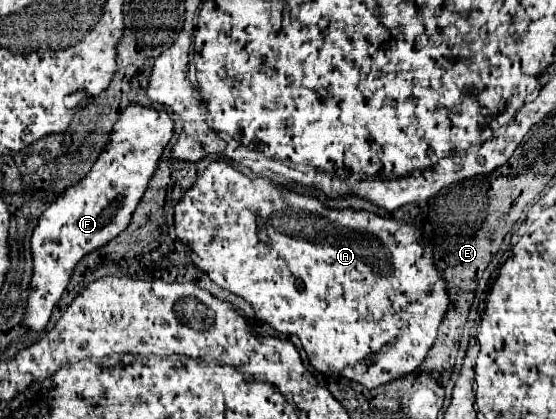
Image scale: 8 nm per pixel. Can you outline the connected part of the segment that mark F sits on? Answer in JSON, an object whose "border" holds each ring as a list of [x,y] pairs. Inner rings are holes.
{"border":[[[130,103],[112,127],[106,147],[100,151],[90,173],[68,187],[42,213],[32,235],[34,275],[30,281],[30,297],[26,305],[24,325],[42,331],[50,319],[54,305],[60,301],[74,267],[92,251],[104,247],[118,237],[132,219],[152,175],[158,169],[164,147],[174,133],[174,121],[166,111],[156,111],[140,103]]]}

